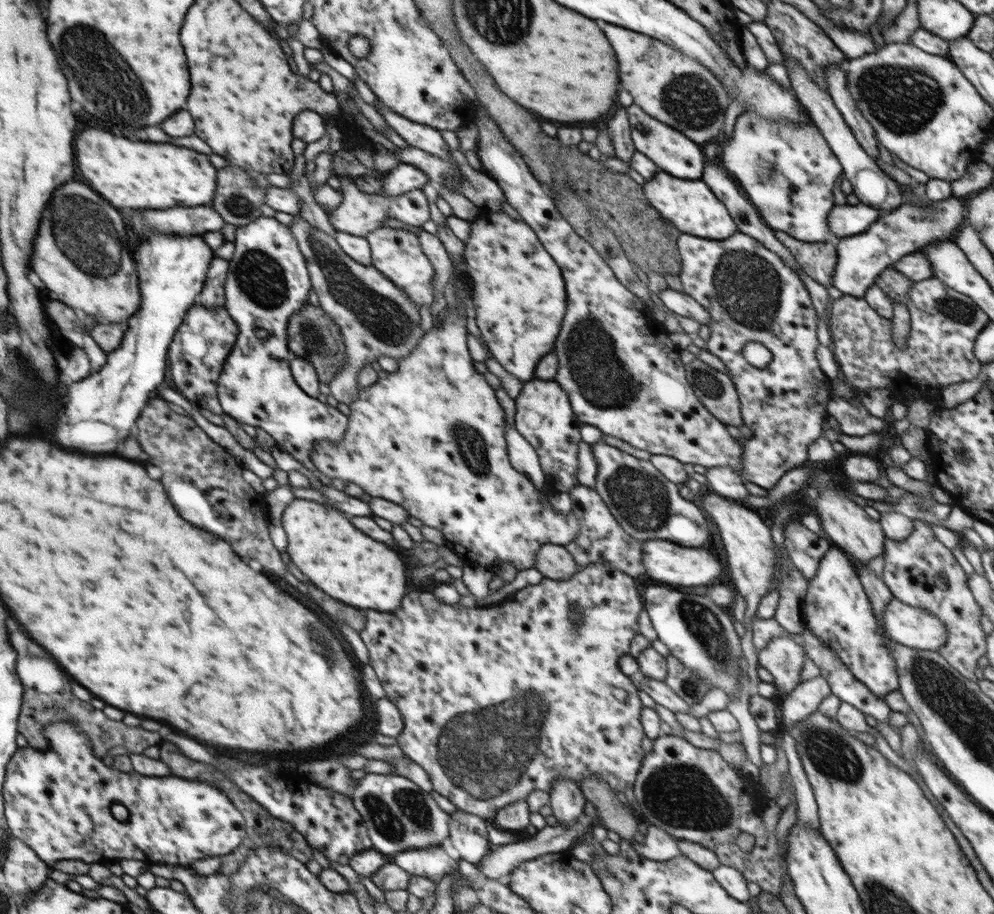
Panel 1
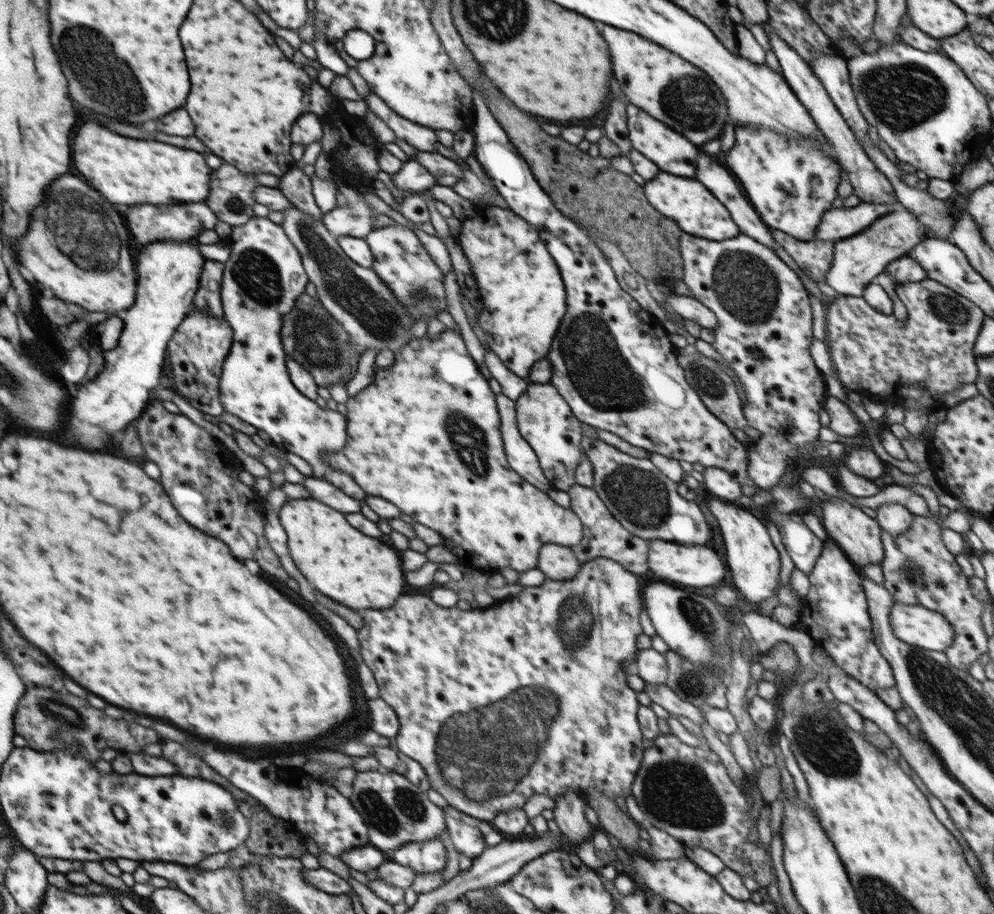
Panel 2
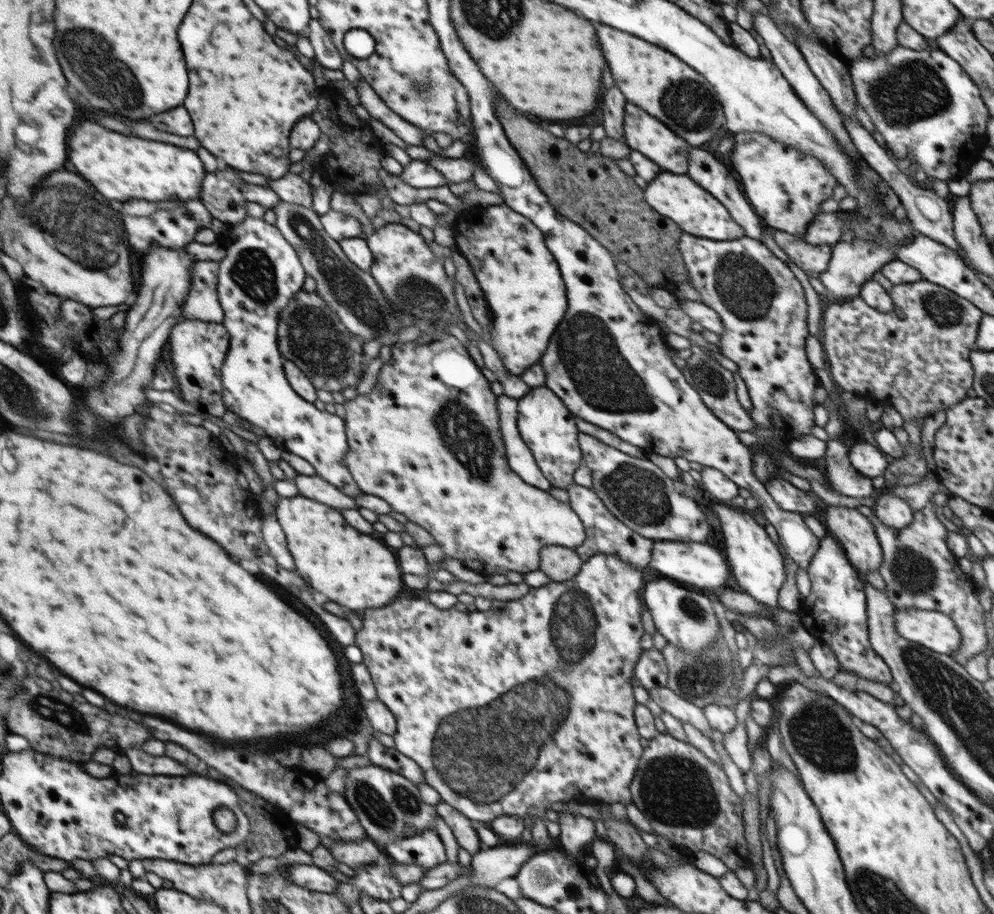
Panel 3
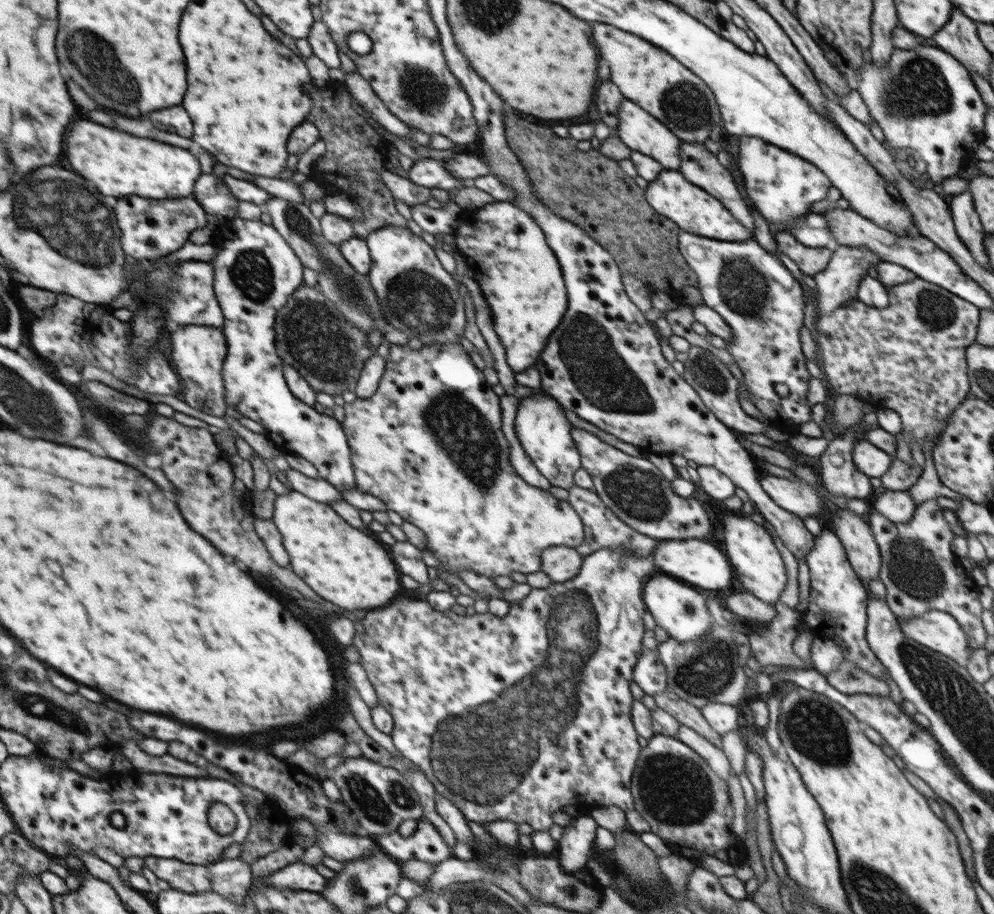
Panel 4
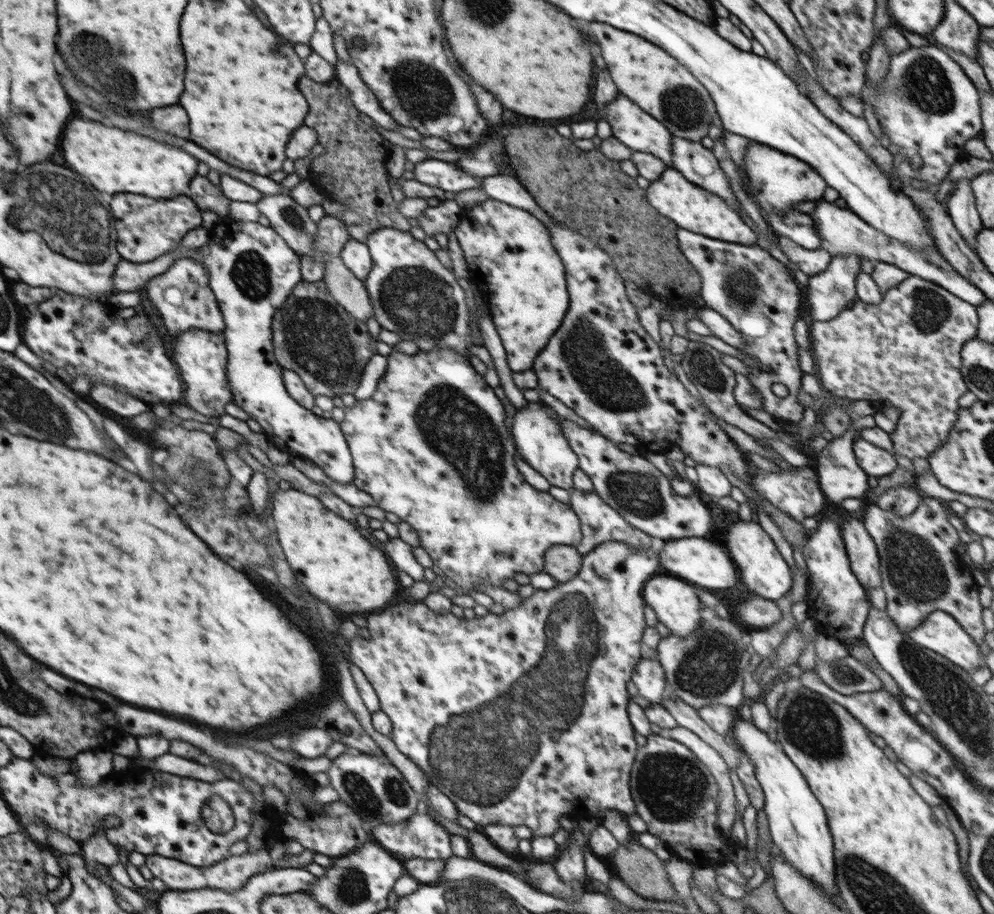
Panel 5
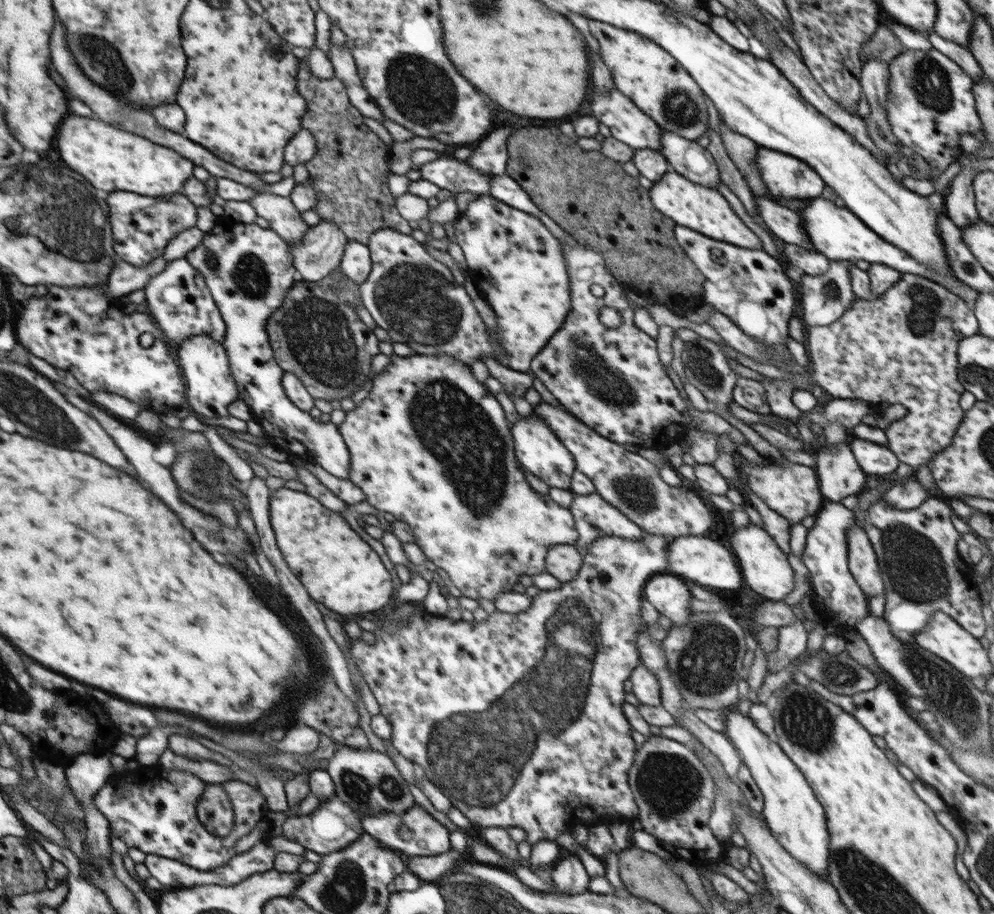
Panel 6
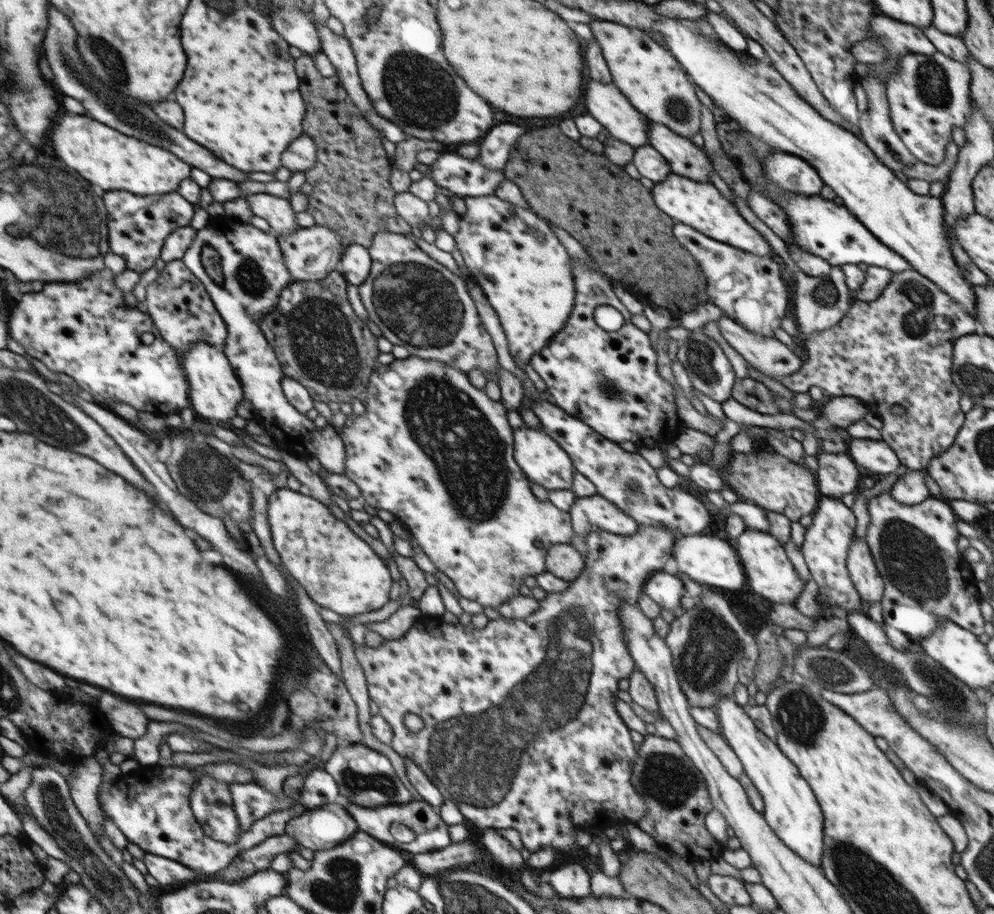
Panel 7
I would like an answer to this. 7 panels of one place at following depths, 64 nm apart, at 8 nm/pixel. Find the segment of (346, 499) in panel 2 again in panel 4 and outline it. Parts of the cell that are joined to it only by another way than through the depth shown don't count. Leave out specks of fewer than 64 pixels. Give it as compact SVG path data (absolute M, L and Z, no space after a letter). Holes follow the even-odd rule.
M292 468L281 471L279 477L286 479L288 486L308 498L326 504L332 503L332 500L344 500L344 496L340 496L341 492L338 489L334 488L327 480L320 477L310 478Z

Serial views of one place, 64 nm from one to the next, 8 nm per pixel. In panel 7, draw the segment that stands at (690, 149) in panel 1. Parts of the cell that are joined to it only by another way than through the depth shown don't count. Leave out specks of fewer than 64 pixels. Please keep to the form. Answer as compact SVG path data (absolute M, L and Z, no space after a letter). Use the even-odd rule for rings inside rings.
M588 80L584 90L588 114L609 132L609 136L629 146L650 146L647 140L648 118L638 113L614 84Z

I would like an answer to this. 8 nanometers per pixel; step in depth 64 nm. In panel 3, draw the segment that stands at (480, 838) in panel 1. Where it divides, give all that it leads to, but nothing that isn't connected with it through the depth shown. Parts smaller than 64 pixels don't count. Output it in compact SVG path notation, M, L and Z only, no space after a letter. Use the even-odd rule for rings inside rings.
M442 801L435 806L438 815L443 817L446 824L452 829L454 837L460 848L468 851L471 855L478 853L485 845L478 838L473 821L466 818L459 810Z

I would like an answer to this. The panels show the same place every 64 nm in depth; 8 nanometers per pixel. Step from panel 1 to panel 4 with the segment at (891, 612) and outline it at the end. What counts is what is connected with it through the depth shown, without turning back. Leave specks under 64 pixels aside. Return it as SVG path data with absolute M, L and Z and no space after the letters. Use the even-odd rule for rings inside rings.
M932 610L900 626L914 644L935 650L963 667L970 662L973 650L968 647L968 637L950 614Z

